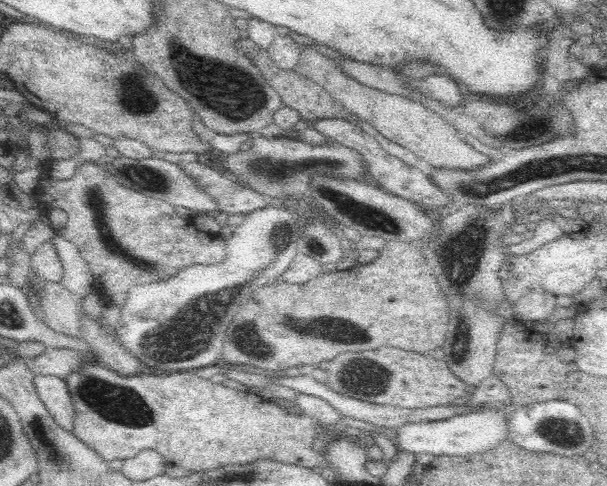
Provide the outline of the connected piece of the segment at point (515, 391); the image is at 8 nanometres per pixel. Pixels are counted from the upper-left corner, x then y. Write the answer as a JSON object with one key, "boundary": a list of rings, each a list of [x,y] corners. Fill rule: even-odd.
{"boundary":[[[506,319],[502,329],[496,346],[493,374],[508,388],[508,392],[510,392],[508,405],[510,408],[528,407],[528,405],[552,400],[565,400],[567,365],[562,363],[558,356],[544,352],[547,345],[546,337],[535,342],[520,339],[522,331],[528,333],[532,330],[527,327],[526,322],[518,322],[515,319]],[[516,333],[518,333],[518,336]]]}

